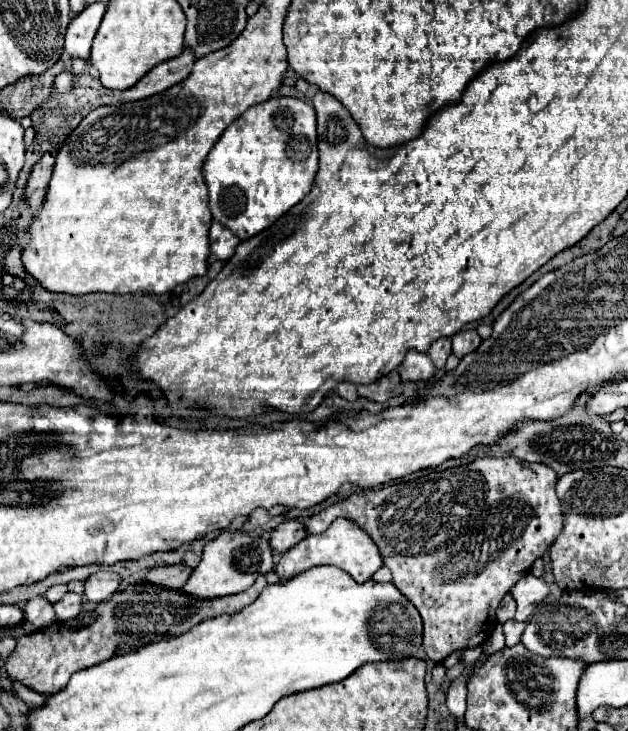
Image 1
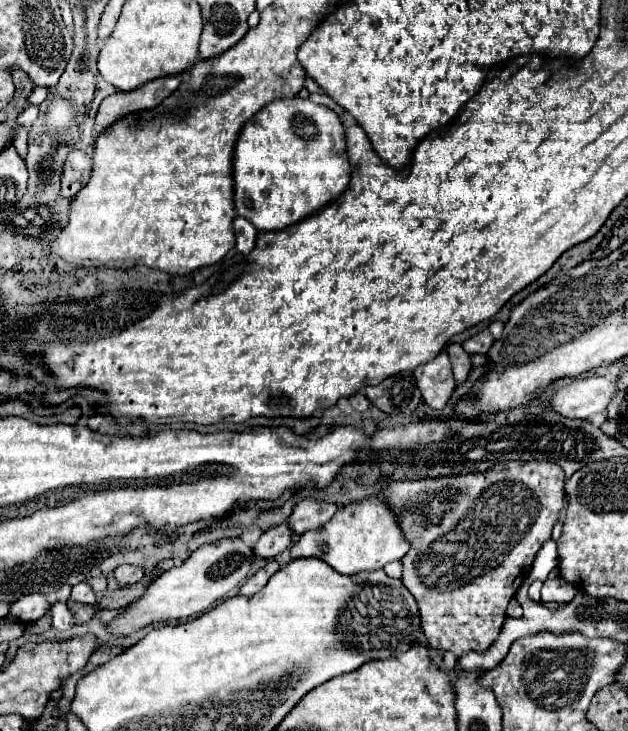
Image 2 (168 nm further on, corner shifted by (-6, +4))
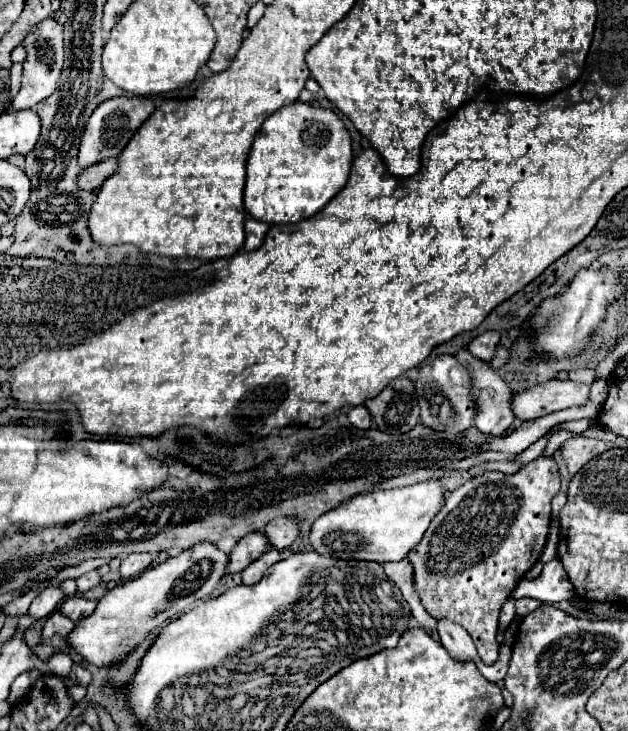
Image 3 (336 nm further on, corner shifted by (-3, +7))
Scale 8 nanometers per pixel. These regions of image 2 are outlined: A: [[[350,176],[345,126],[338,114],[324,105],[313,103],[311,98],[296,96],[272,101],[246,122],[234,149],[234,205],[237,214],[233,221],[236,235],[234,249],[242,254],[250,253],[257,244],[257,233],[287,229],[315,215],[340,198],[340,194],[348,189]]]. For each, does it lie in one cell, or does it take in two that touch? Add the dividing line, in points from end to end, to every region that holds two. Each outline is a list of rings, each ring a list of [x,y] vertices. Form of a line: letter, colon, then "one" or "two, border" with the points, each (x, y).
A: two, border (237, 216), (244, 216), (259, 231)

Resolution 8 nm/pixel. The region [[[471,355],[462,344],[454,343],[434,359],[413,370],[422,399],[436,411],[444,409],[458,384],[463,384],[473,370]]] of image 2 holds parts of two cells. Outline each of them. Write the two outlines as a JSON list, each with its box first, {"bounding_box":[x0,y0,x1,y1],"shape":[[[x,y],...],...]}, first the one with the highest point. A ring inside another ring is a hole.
[{"bounding_box":[447,343,473,384],"shape":[[[458,343],[448,345],[447,353],[451,361],[456,384],[463,384],[473,370],[471,355],[463,349],[462,344]]]},{"bounding_box":[413,351,456,411],"shape":[[[441,351],[434,359],[413,370],[422,399],[436,411],[444,409],[456,389],[453,369],[447,351]]]}]

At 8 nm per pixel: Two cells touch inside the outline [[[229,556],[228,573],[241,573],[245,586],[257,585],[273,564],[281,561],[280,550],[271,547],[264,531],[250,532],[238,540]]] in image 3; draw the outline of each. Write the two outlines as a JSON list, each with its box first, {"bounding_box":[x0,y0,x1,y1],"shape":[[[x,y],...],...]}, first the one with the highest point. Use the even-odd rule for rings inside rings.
[{"bounding_box":[228,531,271,573],"shape":[[[264,531],[250,532],[238,541],[229,556],[228,573],[243,572],[271,548]]]},{"bounding_box":[240,547,281,586],"shape":[[[271,547],[260,558],[257,558],[252,564],[249,564],[243,572],[240,572],[243,580],[242,583],[245,586],[257,585],[257,582],[265,576],[266,570],[273,566],[273,564],[281,561],[279,553],[280,550]]]}]

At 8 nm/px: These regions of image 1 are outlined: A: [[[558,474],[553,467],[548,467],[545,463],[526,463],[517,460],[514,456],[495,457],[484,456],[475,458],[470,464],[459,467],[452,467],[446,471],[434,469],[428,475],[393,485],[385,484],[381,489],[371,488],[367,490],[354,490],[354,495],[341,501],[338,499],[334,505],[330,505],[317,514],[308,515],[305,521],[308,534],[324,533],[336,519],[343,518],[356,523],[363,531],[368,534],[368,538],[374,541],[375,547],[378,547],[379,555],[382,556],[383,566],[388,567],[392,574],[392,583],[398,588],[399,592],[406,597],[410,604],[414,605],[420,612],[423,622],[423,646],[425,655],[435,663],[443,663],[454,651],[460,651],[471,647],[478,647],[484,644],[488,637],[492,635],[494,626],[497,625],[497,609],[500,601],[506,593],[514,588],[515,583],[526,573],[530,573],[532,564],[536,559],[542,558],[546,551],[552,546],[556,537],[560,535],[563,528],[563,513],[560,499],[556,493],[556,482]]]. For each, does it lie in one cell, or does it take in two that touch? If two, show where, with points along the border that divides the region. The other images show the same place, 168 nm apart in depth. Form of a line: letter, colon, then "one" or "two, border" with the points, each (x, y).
A: one

